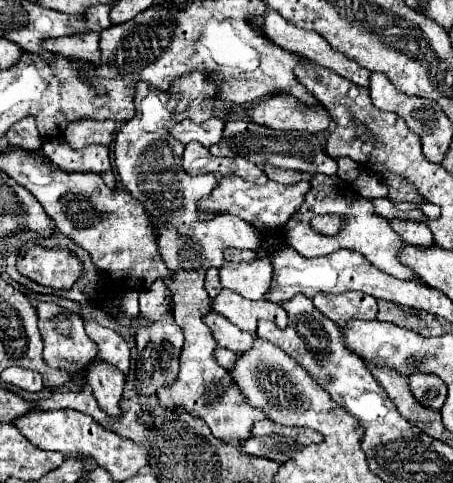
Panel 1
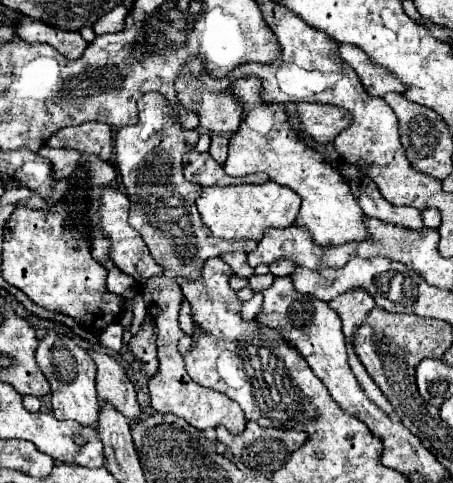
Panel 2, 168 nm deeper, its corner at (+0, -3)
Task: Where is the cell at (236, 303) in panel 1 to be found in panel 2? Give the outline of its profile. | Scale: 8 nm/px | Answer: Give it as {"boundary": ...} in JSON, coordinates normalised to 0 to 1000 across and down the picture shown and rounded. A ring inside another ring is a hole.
{"boundary":[[[574,605],[561,609],[561,617],[543,621],[543,625],[534,629],[534,638],[530,638],[534,663],[561,663],[574,646],[578,646],[578,609],[574,609]]]}

